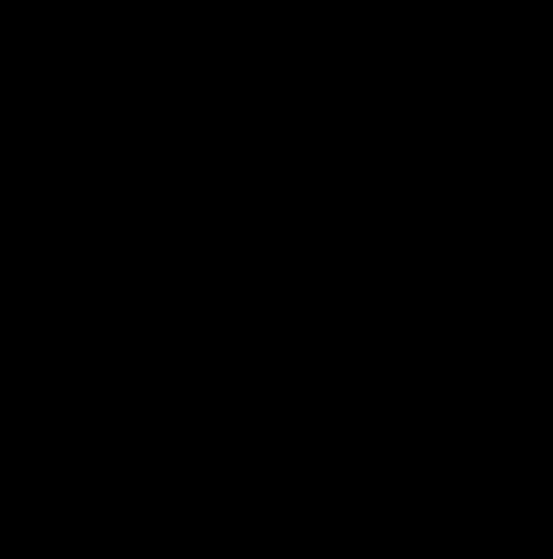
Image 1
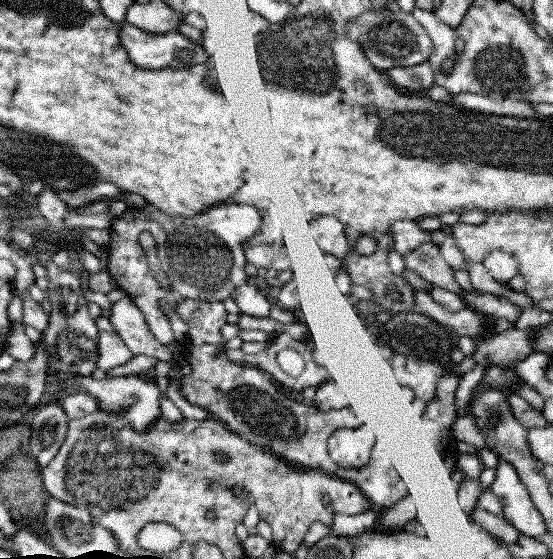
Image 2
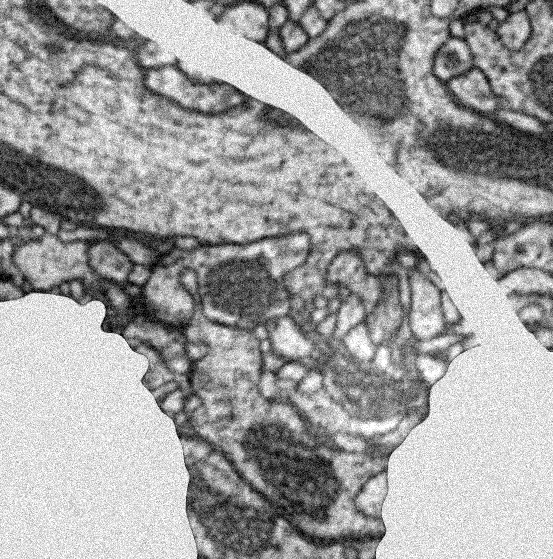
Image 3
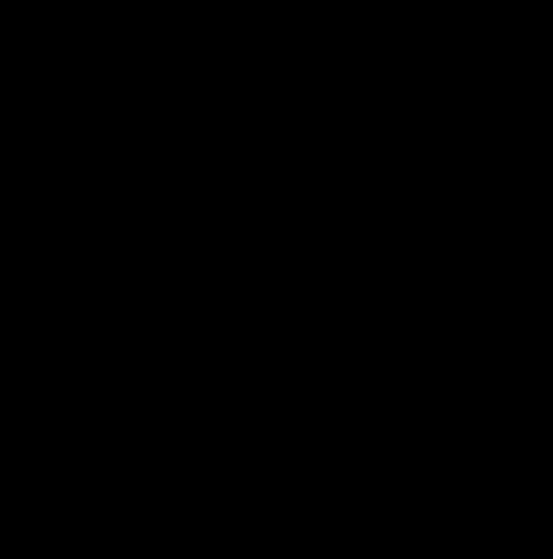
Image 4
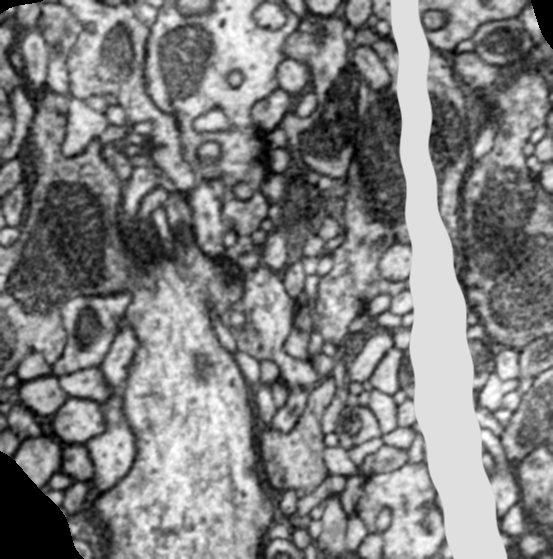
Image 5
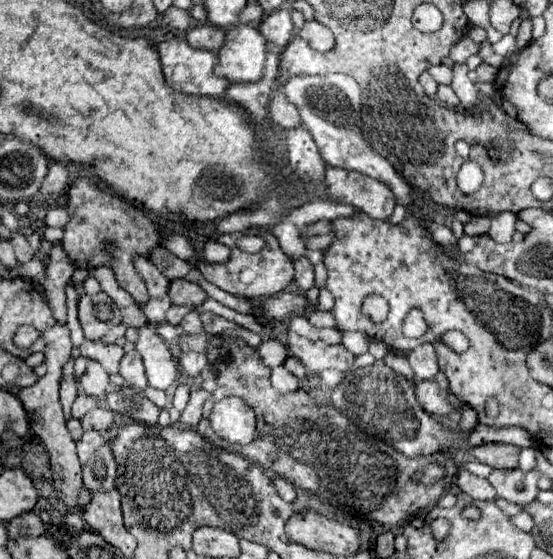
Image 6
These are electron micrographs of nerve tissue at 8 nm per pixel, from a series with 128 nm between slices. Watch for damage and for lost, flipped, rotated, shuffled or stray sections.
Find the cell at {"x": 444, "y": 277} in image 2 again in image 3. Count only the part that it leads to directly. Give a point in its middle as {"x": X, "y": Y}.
{"x": 425, "y": 316}

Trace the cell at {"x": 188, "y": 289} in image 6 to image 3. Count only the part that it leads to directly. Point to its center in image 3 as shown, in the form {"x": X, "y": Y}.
{"x": 270, "y": 447}

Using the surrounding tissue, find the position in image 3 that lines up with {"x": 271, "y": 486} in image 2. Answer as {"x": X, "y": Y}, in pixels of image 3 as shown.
{"x": 285, "y": 541}

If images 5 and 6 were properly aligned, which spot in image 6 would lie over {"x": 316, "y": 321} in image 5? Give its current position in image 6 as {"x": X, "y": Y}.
{"x": 216, "y": 322}

